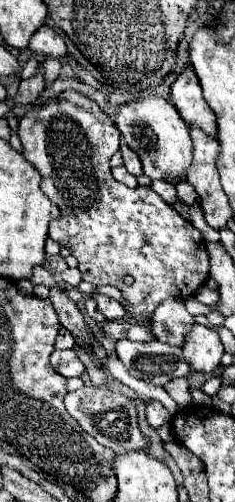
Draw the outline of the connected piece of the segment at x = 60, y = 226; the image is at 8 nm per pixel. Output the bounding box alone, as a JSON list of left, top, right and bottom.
[18,90,208,322]

